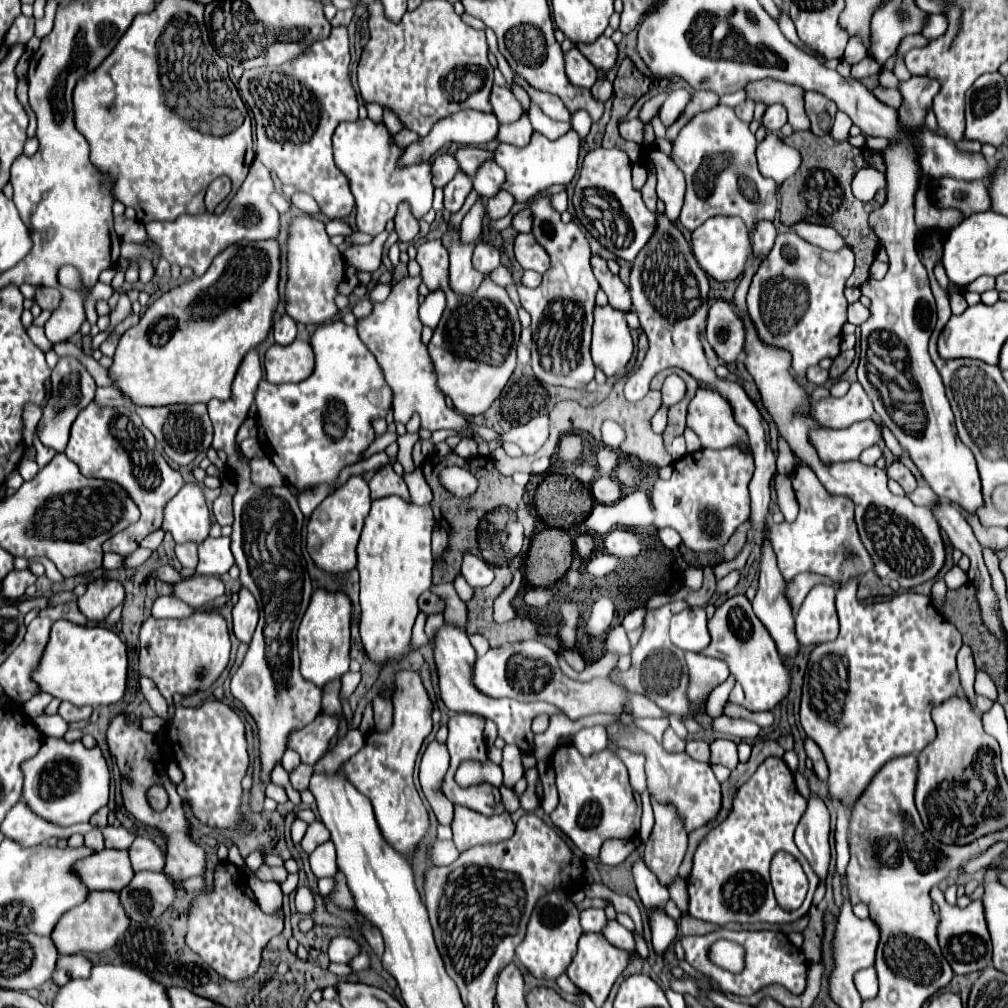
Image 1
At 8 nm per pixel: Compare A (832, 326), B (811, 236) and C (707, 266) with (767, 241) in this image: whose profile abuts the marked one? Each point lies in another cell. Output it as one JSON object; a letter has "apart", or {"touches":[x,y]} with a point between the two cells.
{"A":{"touches":[772,248]},"B":"apart","C":{"touches":[751,247]}}

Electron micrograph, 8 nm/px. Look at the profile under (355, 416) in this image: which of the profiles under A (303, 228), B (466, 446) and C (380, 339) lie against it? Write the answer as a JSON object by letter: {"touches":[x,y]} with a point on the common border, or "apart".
{"A":{"touches":[324,322]},"B":"apart","C":{"touches":[377,362]}}

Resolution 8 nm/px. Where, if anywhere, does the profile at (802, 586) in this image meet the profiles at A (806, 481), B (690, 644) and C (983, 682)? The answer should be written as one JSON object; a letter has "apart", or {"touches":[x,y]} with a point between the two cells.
{"A":{"touches":[813,572]},"B":"apart","C":"apart"}

